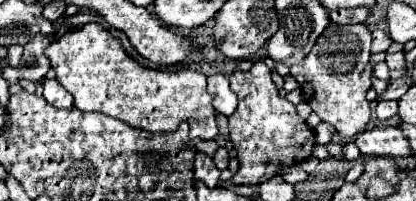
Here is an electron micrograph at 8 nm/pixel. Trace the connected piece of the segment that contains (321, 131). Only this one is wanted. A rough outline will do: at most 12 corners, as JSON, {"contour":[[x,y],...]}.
{"contour":[[321,122],[314,133],[316,144],[329,144],[337,132]]}

